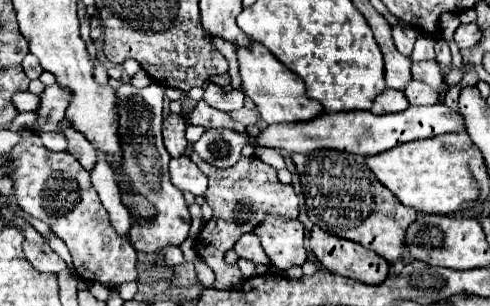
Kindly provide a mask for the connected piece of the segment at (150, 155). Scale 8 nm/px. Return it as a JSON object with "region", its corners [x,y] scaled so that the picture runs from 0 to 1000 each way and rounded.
{"region":[[[249,265],[241,284],[241,376],[245,376],[245,454],[253,493],[253,552],[269,598],[269,611],[290,631],[310,670],[318,676],[318,709],[306,716],[298,735],[269,729],[265,742],[265,794],[278,820],[314,827],[343,801],[371,801],[384,781],[388,755],[388,696],[384,670],[371,644],[371,624],[347,598],[343,578],[343,526],[347,507],[331,467],[331,324],[335,284],[327,271],[310,271],[294,291],[269,284],[261,265]]]}

